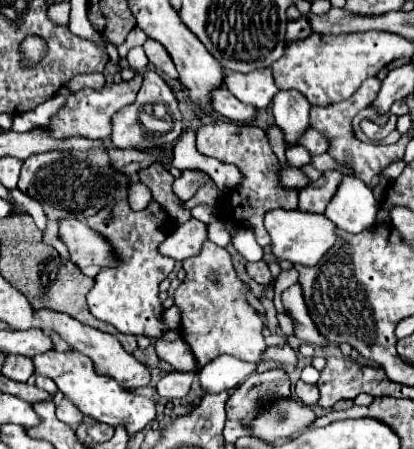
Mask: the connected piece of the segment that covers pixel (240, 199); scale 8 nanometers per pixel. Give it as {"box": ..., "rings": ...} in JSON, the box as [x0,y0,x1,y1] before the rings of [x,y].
{"box":[197,120,297,238],"rings":[[[215,120],[209,124],[203,124],[197,130],[197,150],[205,156],[213,156],[221,162],[235,164],[243,170],[245,180],[233,190],[233,212],[239,214],[241,218],[233,218],[235,222],[243,222],[249,218],[249,222],[255,226],[255,238],[267,238],[267,232],[263,228],[263,216],[271,208],[295,208],[297,206],[297,190],[295,188],[285,188],[281,184],[279,176],[279,160],[277,160],[277,172],[275,172],[275,154],[267,142],[267,136],[261,128],[257,126],[239,126],[229,120]]]}

